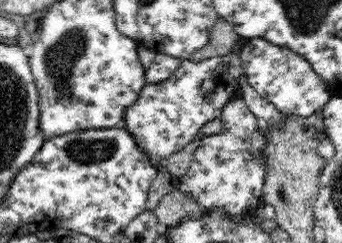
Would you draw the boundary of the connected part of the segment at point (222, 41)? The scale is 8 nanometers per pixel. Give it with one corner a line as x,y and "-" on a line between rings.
219,18
210,31
210,42
202,50
192,54
189,60
198,63
216,56
228,56
230,52
241,50
243,45
240,45
240,42
243,42
243,39
234,32
232,25
228,24
225,19

